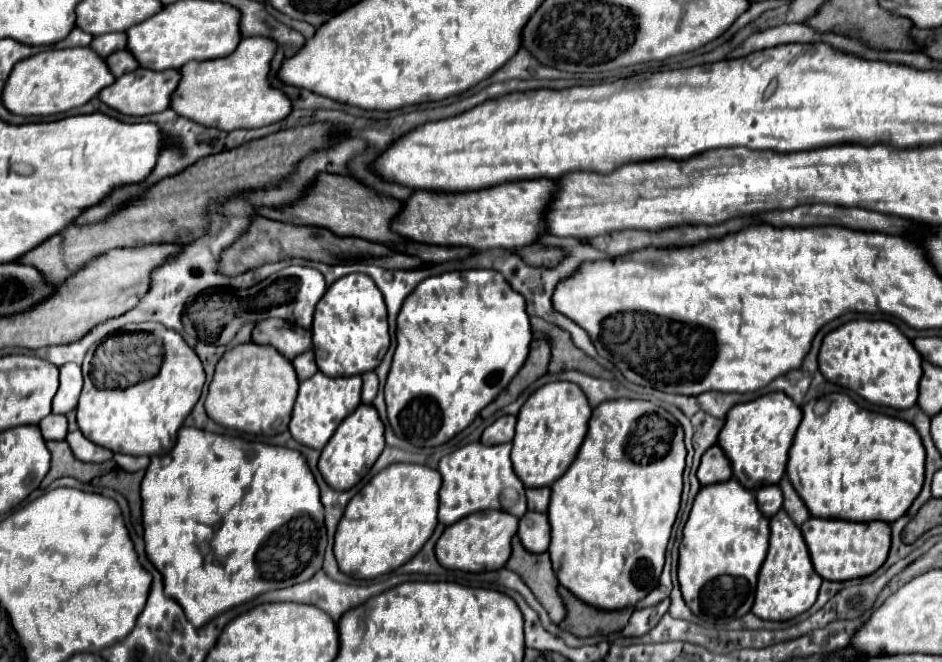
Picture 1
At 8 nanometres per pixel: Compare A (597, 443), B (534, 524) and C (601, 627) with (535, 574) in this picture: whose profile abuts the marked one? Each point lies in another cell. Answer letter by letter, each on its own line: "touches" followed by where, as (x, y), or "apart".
A: touches (553, 568)
B: touches (529, 550)
C: touches (563, 602)

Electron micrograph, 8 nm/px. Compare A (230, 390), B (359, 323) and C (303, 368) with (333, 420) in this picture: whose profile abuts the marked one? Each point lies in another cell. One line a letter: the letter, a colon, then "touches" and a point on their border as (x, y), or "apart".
A: touches (293, 405)
B: touches (338, 376)
C: touches (309, 377)

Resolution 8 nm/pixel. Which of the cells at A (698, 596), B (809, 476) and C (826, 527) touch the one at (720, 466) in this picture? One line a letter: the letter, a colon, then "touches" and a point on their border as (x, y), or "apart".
A: touches (717, 482)
B: apart
C: apart

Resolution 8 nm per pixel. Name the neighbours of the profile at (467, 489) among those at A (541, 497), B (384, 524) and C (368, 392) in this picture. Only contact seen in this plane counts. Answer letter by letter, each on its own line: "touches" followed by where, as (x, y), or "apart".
A: touches (526, 498)
B: touches (438, 494)
C: apart

